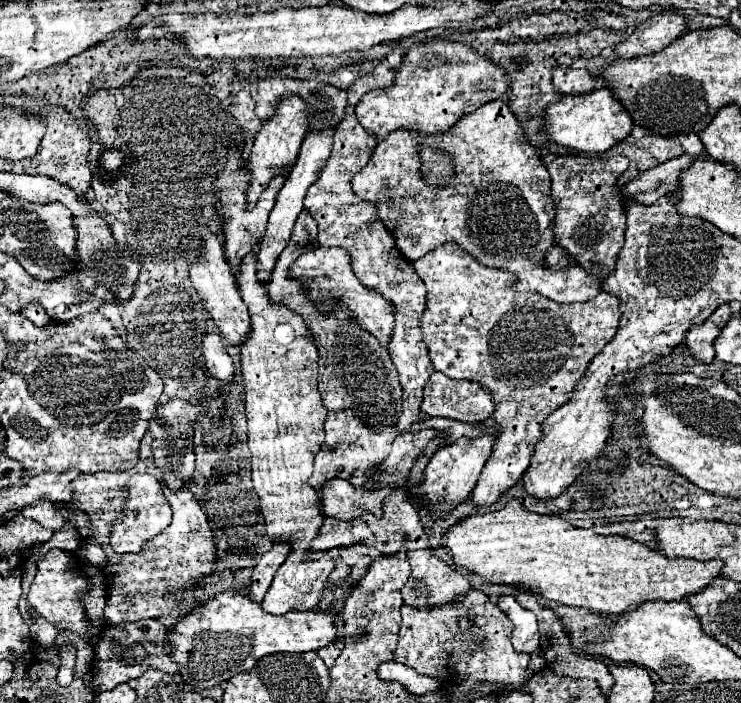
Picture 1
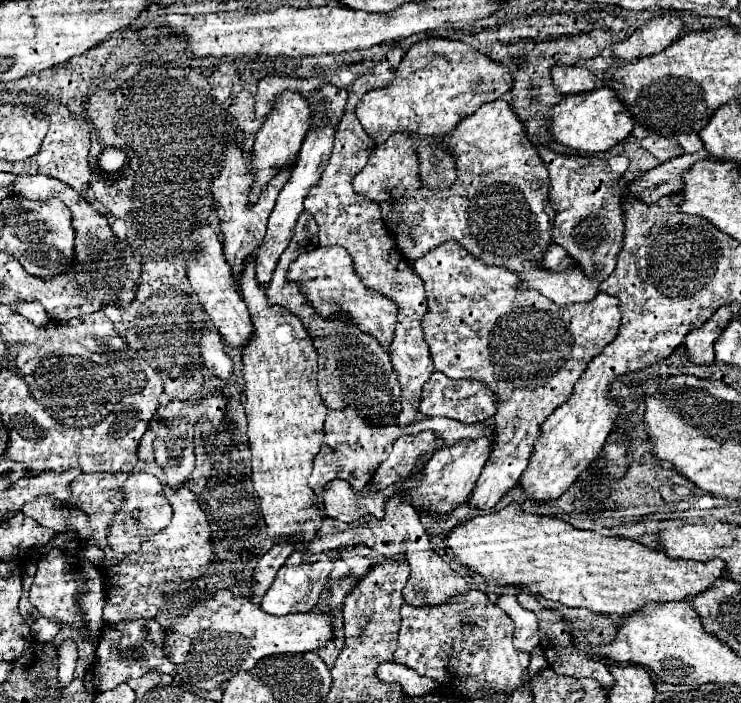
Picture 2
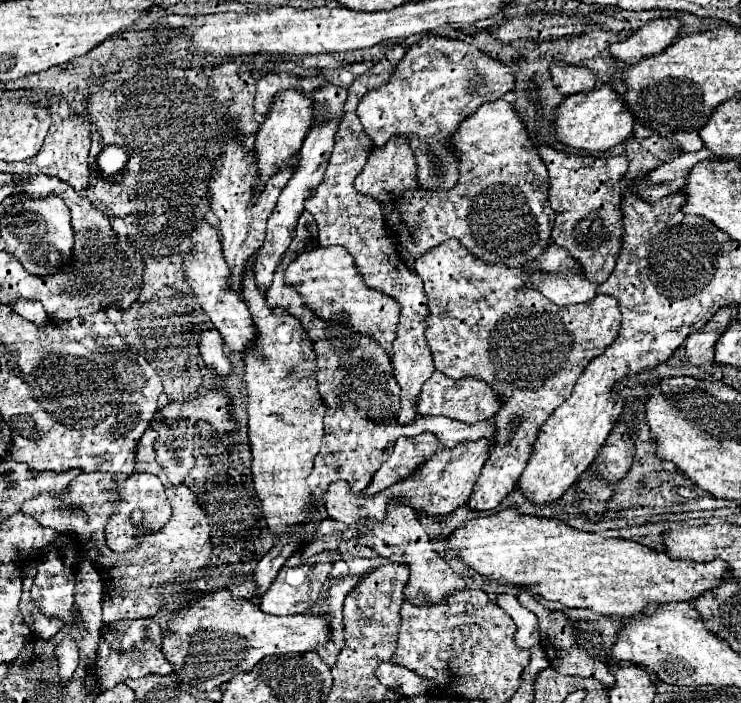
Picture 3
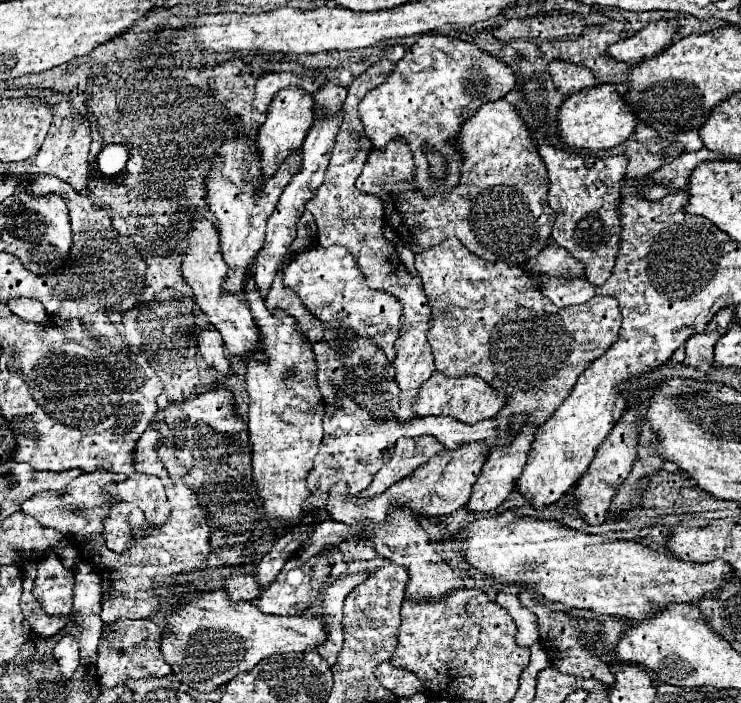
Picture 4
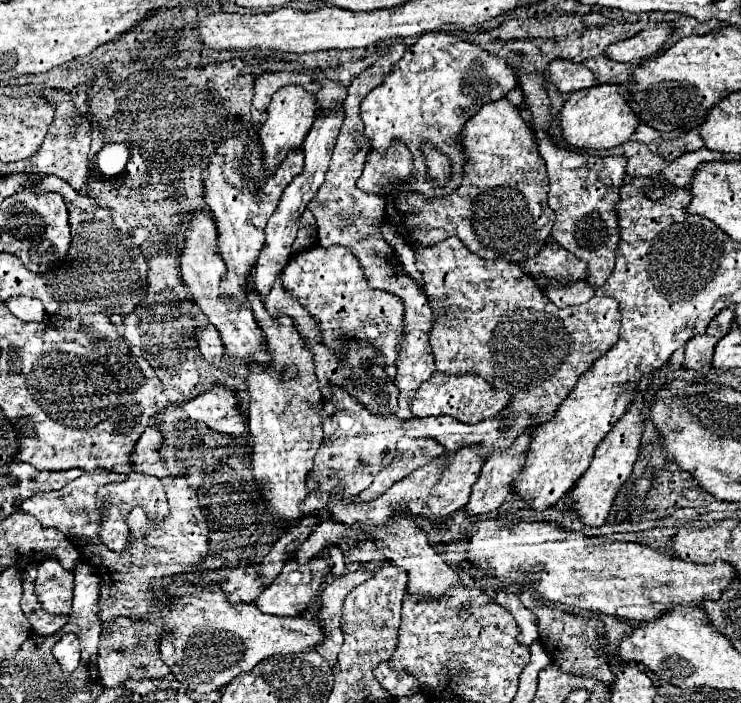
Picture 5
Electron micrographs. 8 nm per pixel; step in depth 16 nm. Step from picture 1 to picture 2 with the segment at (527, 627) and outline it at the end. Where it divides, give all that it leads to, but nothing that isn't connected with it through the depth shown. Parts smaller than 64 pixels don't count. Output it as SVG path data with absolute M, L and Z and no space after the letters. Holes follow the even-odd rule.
M502 594L498 596L498 602L496 602L516 624L516 632L514 632L514 646L518 650L526 650L530 652L540 636L538 636L538 618L534 612L522 608L516 600L516 596L510 596L510 594Z

